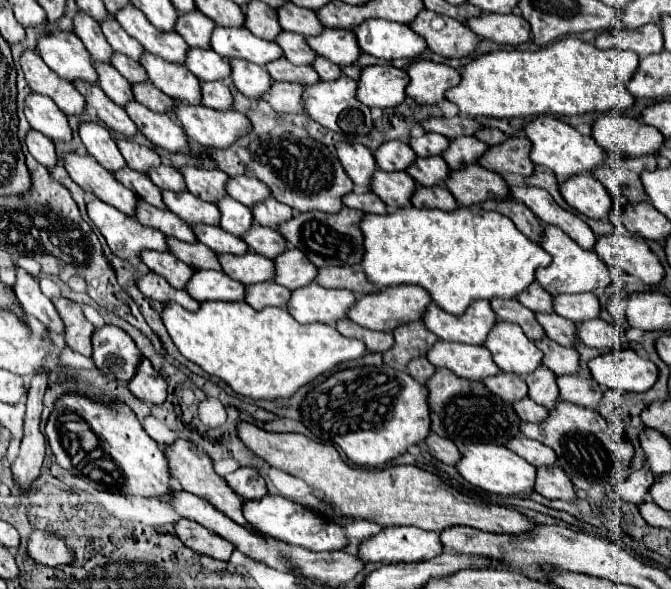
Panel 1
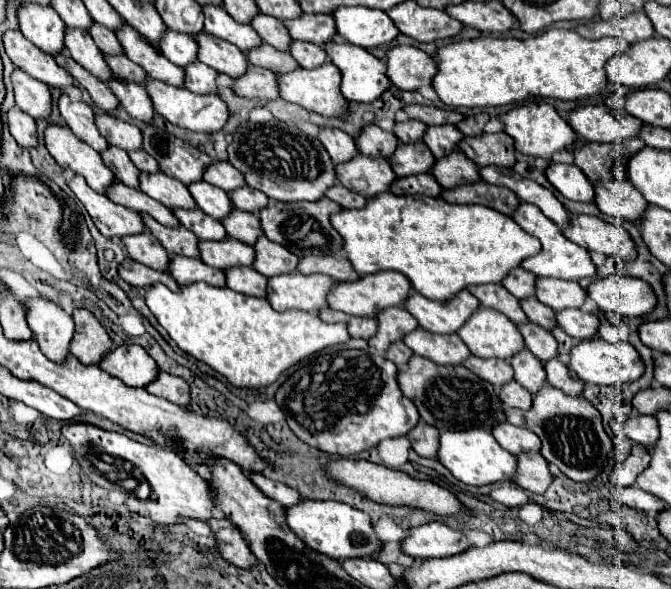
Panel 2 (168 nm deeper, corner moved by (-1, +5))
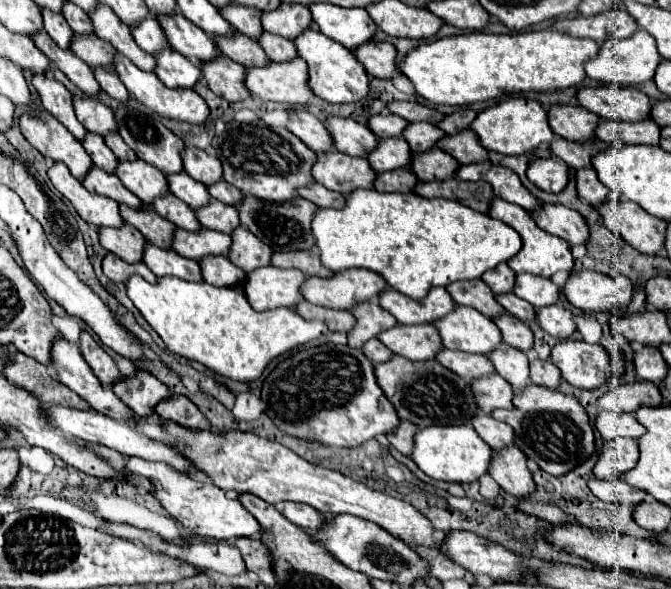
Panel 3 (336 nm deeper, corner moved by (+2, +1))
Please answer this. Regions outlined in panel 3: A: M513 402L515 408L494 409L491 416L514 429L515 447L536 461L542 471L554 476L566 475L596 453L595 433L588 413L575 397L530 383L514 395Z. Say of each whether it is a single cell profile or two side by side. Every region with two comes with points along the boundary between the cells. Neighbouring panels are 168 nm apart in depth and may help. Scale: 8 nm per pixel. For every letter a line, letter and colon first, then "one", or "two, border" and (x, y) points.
A: one

